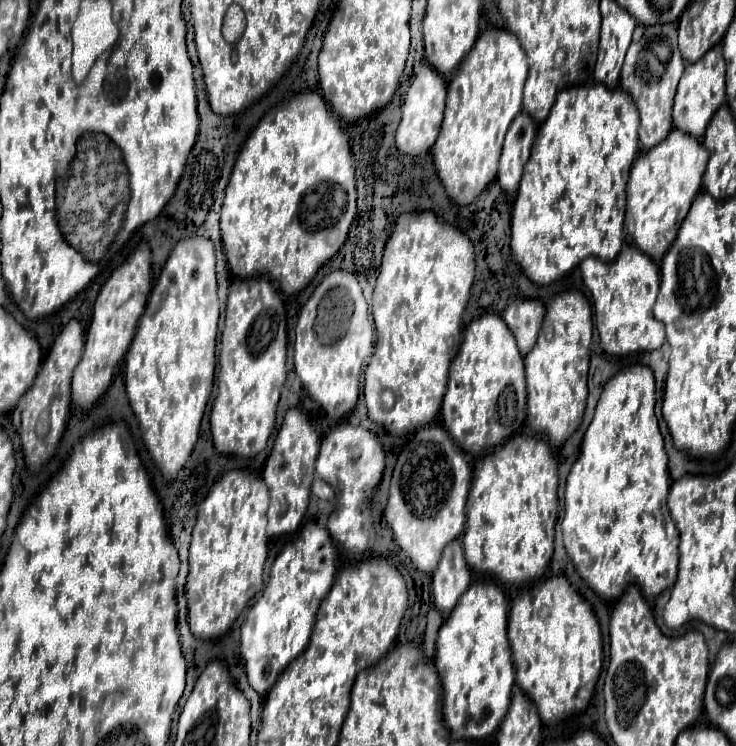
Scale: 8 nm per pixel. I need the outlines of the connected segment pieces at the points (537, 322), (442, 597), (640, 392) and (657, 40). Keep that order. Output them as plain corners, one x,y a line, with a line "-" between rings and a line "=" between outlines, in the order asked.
511,298
503,310
503,320
513,332
521,356
525,356
537,342
537,334
545,316
545,306
539,300
=
453,540
439,560
437,570
433,572
433,602
443,616
455,608
459,596
471,584
471,570
463,556
463,546
459,540
=
631,366
627,370
617,372
613,378
609,378
601,390
597,408
595,408
595,416
583,436
581,442
581,452
579,458
575,460
569,478
567,478
567,490
565,490
565,516
561,522
561,530
563,530
563,542
567,548
567,554
573,558
573,564
577,568
577,572
581,574
581,578
589,584
591,590
595,590
601,598
605,600
615,600
621,596
621,592
629,586
629,584
637,584
643,592
645,598
655,598
659,592
663,592
665,588
669,588
675,578
677,578
677,562
679,562
679,532
675,528
675,522
669,516
667,510
667,494
669,494
669,486
671,486
671,476
667,470
667,454
663,448
663,436
659,432
657,426
657,418
655,418
655,376
653,370
649,366
=
675,24
645,28
643,38
637,44
629,46
629,52
623,62
621,88
631,92
633,100
639,108
639,114
641,114
639,142
641,142
643,150
649,150
655,144
659,144
673,128
673,122
671,122
673,96
675,96
677,82
679,82
683,68
685,68
685,62
679,54
679,48
677,48
675,32
677,32

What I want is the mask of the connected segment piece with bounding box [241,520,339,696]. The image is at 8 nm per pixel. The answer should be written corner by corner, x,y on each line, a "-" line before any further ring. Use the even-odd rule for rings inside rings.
317,520
307,522
299,532
299,540
287,544
275,558
267,586
241,626
241,656
249,684
259,696
269,692
283,668
307,646
319,602
333,584
337,558
337,546
327,526

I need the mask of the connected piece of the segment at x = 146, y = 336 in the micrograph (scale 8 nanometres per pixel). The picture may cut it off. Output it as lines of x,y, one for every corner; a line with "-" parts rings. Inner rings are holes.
207,236
179,240
153,284
145,312
125,356
125,388
131,408
139,420
143,442
167,480
173,480
183,468
199,436
199,424
213,386
217,320
219,298
215,280
215,246
211,240
207,240

